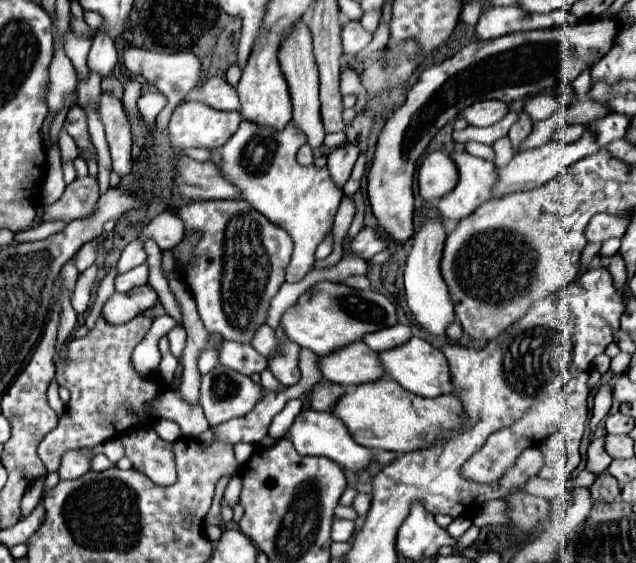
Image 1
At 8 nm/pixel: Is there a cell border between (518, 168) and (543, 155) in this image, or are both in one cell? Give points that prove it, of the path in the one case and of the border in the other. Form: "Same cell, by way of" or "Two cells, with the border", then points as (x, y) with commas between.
Same cell, by way of (530, 161)

